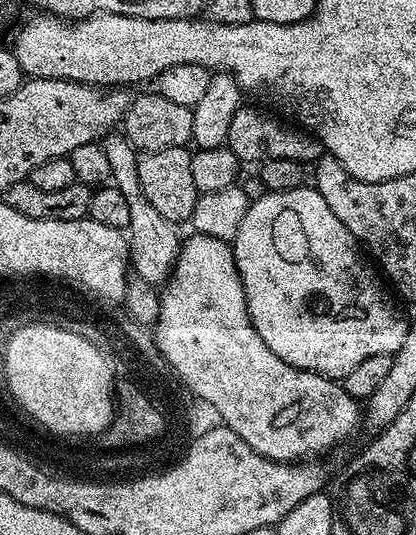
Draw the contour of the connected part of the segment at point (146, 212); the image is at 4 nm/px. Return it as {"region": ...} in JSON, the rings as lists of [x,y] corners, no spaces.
{"region":[[[123,135],[117,137],[103,138],[102,144],[106,151],[106,159],[110,163],[111,184],[115,185],[118,191],[126,198],[126,203],[130,206],[130,223],[126,230],[126,249],[136,254],[134,263],[135,275],[143,278],[150,277],[158,287],[167,282],[175,264],[176,257],[180,254],[182,237],[175,233],[173,222],[162,219],[158,211],[142,195],[142,183],[138,183],[138,163],[136,162],[138,153],[132,148],[128,138]]]}

